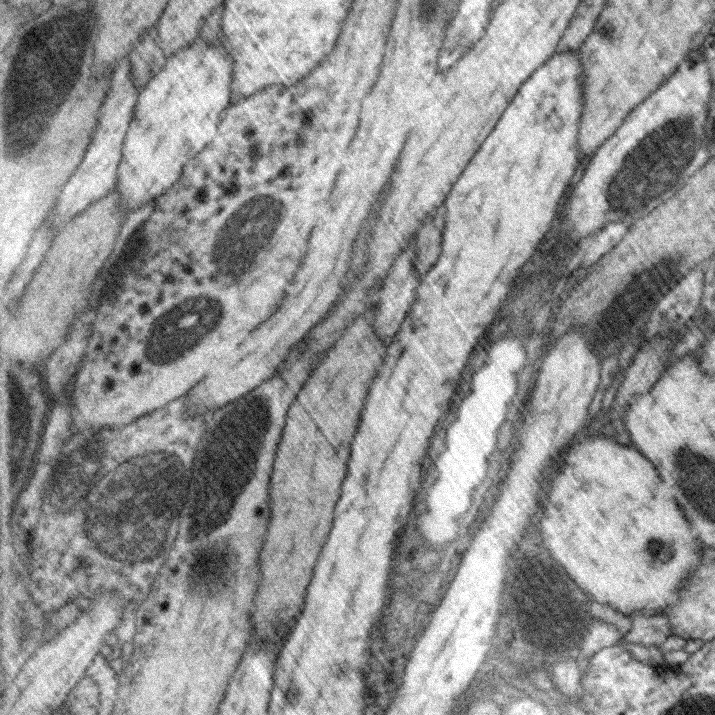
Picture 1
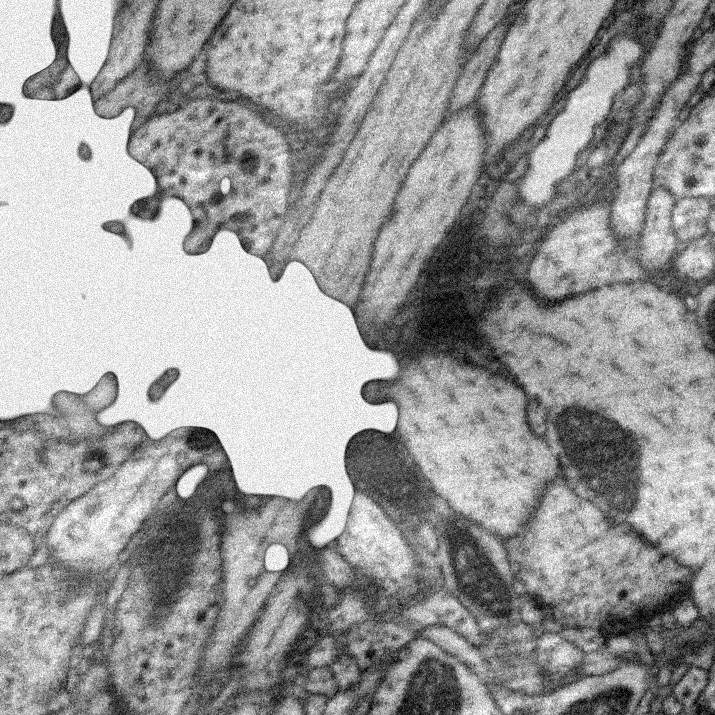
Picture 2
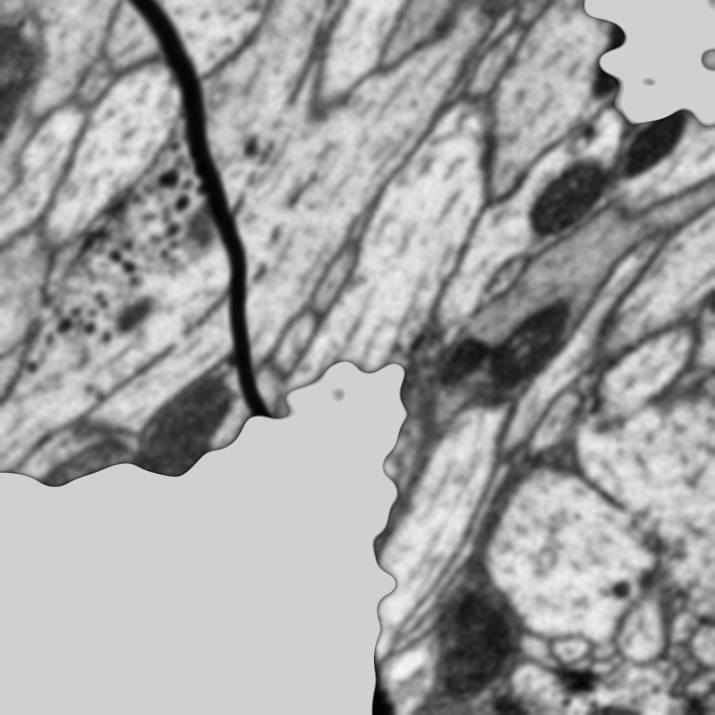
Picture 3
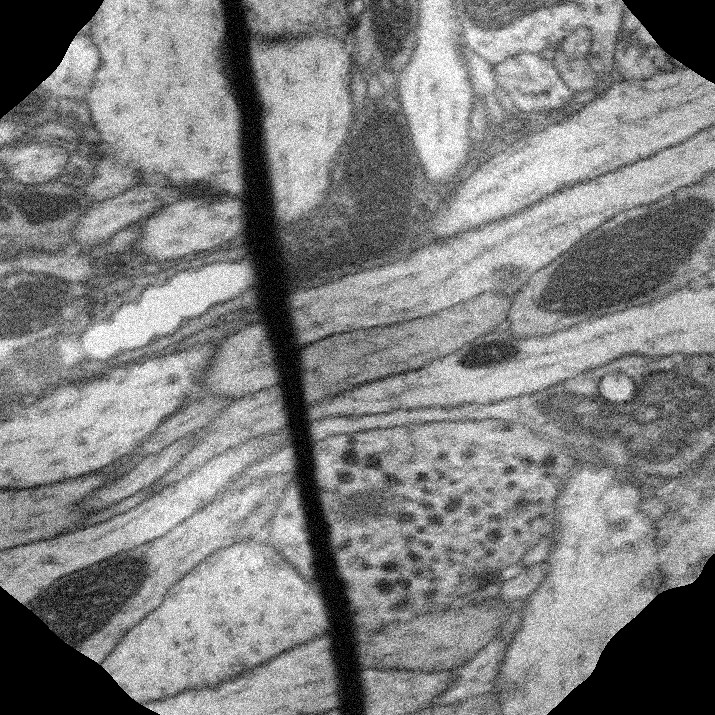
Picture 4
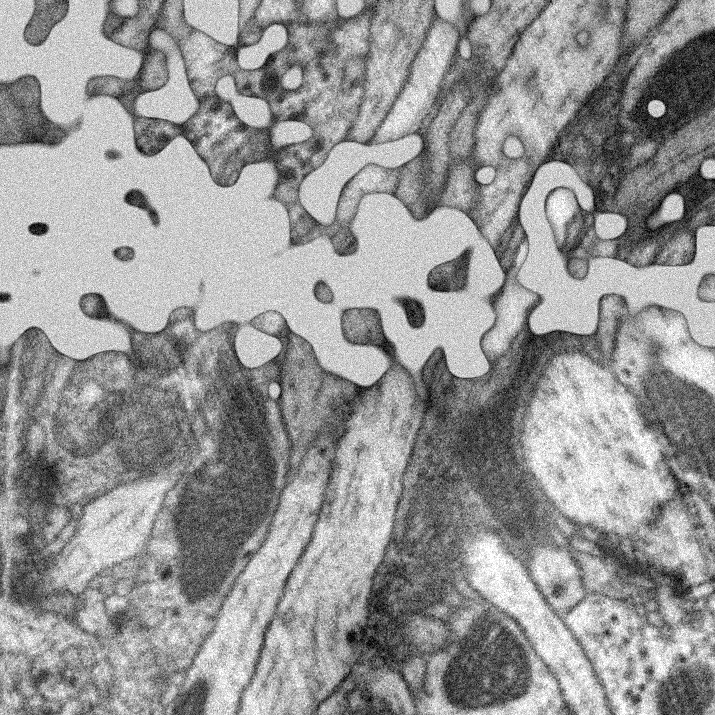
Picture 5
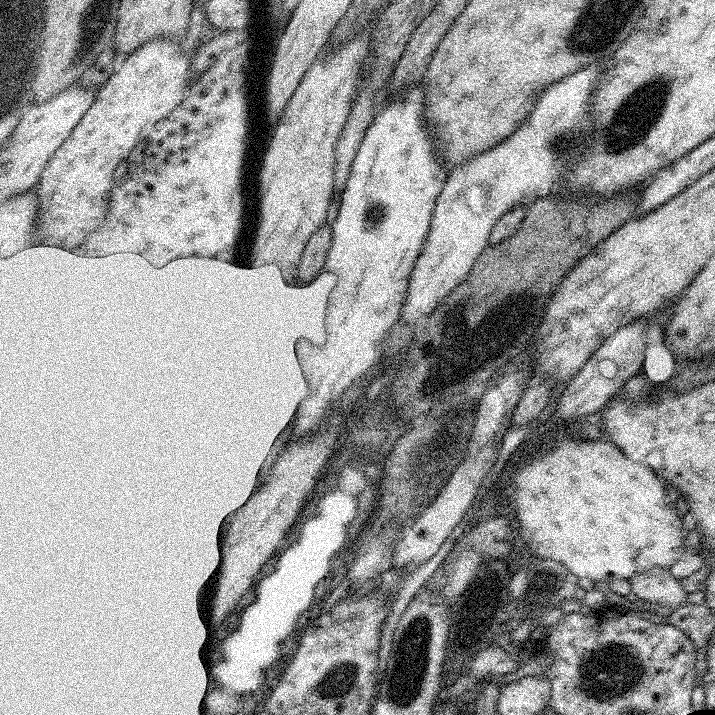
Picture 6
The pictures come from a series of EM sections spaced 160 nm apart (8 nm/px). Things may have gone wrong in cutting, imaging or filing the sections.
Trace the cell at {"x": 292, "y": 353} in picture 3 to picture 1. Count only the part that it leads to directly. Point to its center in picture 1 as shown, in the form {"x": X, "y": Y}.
{"x": 400, "y": 291}

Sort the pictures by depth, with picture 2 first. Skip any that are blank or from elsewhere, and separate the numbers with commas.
2, 4, 5, 1, 3, 6

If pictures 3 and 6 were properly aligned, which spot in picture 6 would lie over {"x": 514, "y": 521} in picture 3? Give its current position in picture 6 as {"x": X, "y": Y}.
{"x": 514, "y": 455}

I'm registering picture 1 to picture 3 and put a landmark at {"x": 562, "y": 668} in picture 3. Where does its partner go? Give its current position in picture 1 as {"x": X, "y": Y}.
{"x": 646, "y": 660}

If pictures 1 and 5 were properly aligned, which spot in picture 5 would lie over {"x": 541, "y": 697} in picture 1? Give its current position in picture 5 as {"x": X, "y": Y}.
{"x": 529, "y": 641}

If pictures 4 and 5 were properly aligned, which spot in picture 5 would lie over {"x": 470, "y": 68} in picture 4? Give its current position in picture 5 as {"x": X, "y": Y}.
{"x": 459, "y": 561}

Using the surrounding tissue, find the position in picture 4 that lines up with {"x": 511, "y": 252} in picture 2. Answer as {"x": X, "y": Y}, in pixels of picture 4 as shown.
{"x": 198, "y": 286}

